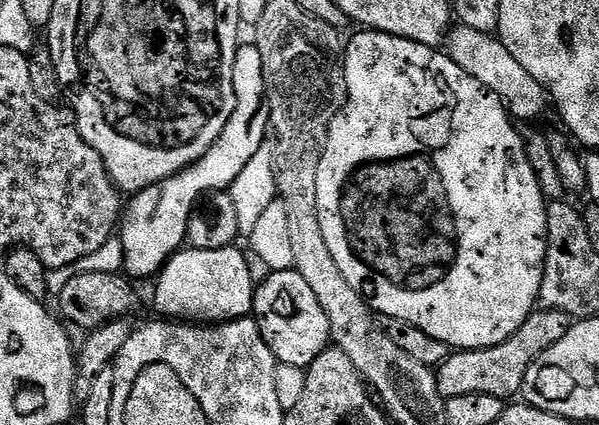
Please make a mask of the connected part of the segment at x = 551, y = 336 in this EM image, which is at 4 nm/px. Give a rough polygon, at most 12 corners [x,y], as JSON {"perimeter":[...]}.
{"perimeter":[[541,308],[502,346],[458,350],[435,370],[441,397],[516,399],[527,368],[571,320]]}

